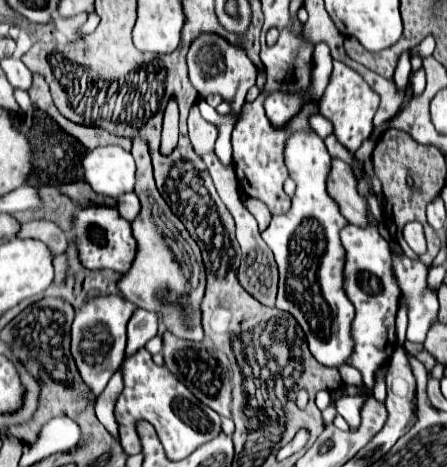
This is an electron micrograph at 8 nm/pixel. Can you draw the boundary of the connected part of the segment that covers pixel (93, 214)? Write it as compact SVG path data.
M90 206L77 211L75 229L79 257L87 269L113 269L117 273L127 273L131 269L137 255L137 241L131 223L123 219L115 207Z

